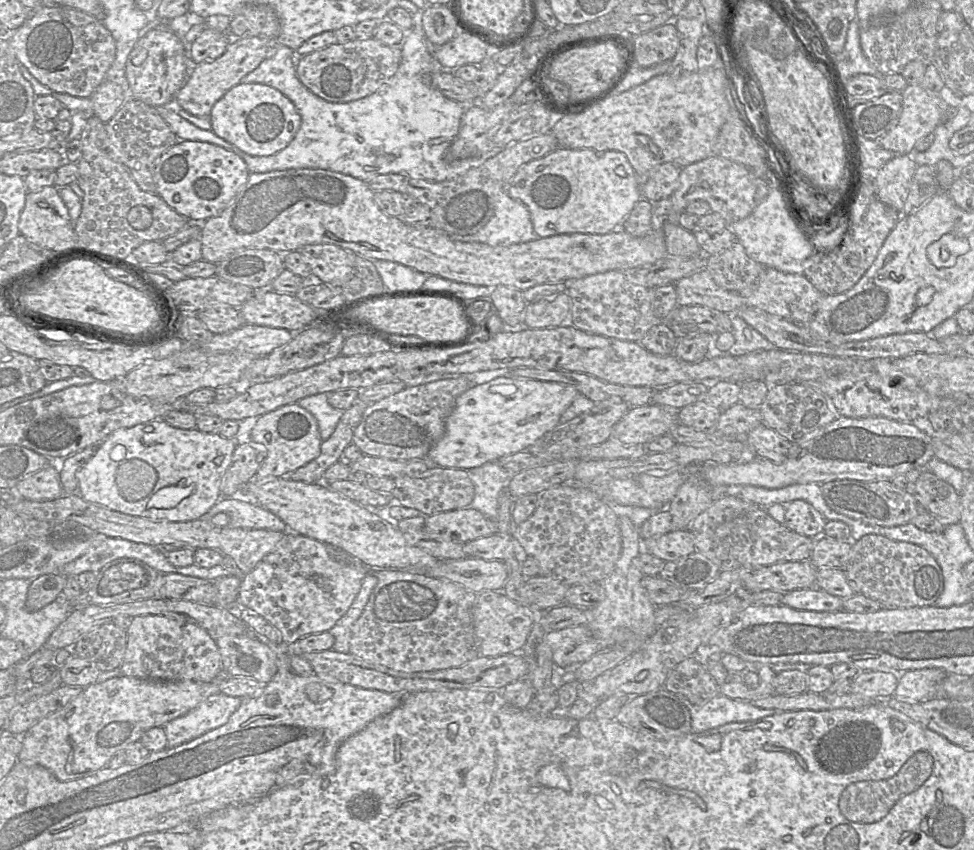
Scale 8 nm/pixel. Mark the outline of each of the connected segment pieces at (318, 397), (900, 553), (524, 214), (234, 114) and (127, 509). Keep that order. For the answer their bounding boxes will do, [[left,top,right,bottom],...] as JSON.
[[297,393,344,441],[844,534,944,608],[450,191,539,246],[212,83,301,156],[77,419,238,522]]

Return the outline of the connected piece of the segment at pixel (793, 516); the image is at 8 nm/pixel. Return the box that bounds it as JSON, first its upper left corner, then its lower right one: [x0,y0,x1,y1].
[784,500,827,539]

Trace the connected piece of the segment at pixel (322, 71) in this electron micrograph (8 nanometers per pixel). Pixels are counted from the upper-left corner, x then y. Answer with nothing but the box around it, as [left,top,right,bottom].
[296,38,401,103]

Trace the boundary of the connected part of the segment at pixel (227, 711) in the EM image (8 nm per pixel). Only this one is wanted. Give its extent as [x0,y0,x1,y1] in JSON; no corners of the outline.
[163,693,242,747]

